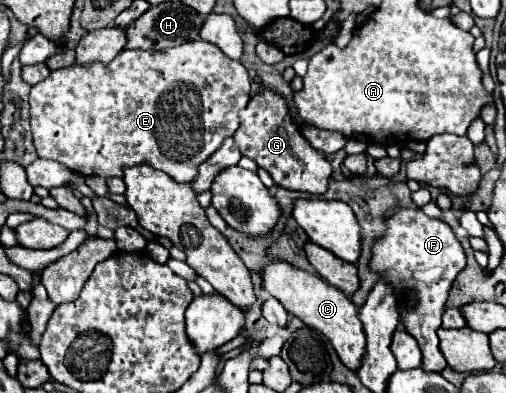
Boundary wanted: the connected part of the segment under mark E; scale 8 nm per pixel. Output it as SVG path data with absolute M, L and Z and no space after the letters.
M194 40L158 52L126 48L108 64L90 62L54 70L30 90L30 124L38 156L56 160L76 174L122 178L124 168L148 164L180 184L190 184L198 176L198 164L212 156L228 136L234 136L238 114L248 100L250 76L246 68L238 60L224 58L224 52L214 44Z

